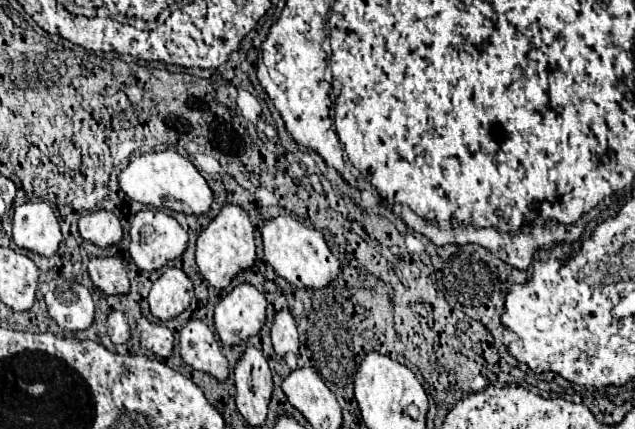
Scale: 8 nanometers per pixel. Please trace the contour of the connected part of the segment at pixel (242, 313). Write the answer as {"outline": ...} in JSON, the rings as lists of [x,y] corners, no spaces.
{"outline":[[[250,283],[234,287],[214,313],[214,327],[224,347],[236,347],[238,343],[258,335],[266,321],[266,297]]]}

